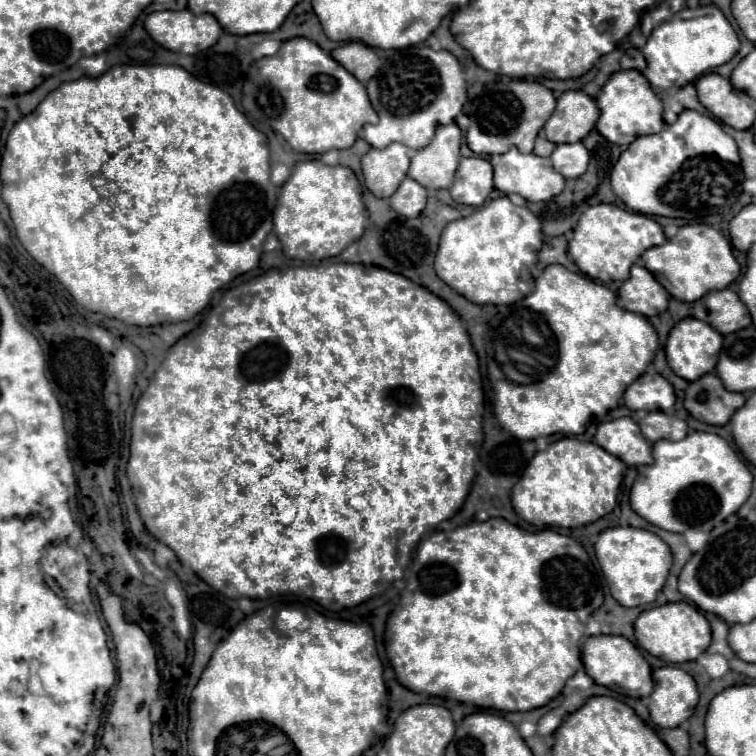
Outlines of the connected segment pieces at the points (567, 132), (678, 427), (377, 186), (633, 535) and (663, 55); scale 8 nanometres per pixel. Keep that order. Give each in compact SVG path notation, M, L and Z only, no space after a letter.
M566 91L544 125L544 133L552 143L578 143L598 121L598 105L584 91Z
M654 411L654 413L646 413L640 421L642 433L650 443L656 443L660 439L670 439L670 441L680 441L686 437L688 433L688 425L686 421L664 413L664 411Z
M392 143L386 149L370 149L362 157L364 185L380 199L388 199L408 173L412 151L402 143Z
M612 527L600 533L596 545L594 545L600 569L606 577L606 583L610 587L612 597L622 607L636 607L644 603L654 603L656 595L662 591L670 567L672 567L672 555L670 547L646 529L634 529L634 527Z
M714 5L696 9L686 7L674 13L672 19L654 27L654 31L650 33L648 43L642 49L648 63L644 75L654 89L682 87L686 83L696 81L706 71L728 63L738 53L738 49L740 49L738 35L718 7Z

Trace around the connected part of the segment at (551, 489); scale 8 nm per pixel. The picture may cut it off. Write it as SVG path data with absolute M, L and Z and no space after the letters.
M564 437L564 439L554 441L552 445L548 445L548 449L538 451L532 457L524 475L520 477L520 481L512 489L512 507L526 523L536 525L536 527L572 529L572 527L588 525L588 523L594 523L600 517L608 515L614 509L624 471L626 471L626 465L618 457L604 451L600 445L590 443L590 441L578 441L578 439Z

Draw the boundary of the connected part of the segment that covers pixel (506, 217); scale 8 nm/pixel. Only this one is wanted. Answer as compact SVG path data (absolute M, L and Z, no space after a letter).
M508 197L494 199L480 207L476 213L452 221L446 225L440 237L434 271L454 291L478 305L510 305L532 293L532 275L528 267L534 267L542 249L542 225L538 217L524 205L514 205Z

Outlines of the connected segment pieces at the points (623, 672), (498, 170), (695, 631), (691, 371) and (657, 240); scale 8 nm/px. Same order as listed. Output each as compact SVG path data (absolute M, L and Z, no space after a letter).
M596 635L588 637L582 645L582 663L586 673L604 687L620 687L628 691L636 691L640 697L648 697L652 693L652 677L650 677L650 665L644 659L644 655L636 649L634 643L630 643L622 635Z
M512 147L508 153L504 155L492 155L490 163L494 167L494 187L506 195L516 193L526 201L550 201L552 197L556 197L558 193L562 193L566 181L562 175L558 175L558 171L554 171L550 159L538 157L534 153L524 155L520 153L516 147Z
M666 603L648 611L642 611L640 617L634 621L636 641L642 649L650 655L660 657L670 663L686 663L696 661L710 645L710 623L706 617L692 605L680 603Z
M688 317L688 319L682 319L670 331L668 341L666 341L666 359L678 377L682 377L686 381L694 381L716 369L720 349L722 349L722 335L718 331L714 331L714 327L710 327L706 321Z
M594 205L588 207L574 233L572 241L568 243L568 255L574 259L578 269L592 279L600 279L604 283L608 281L626 281L630 267L636 263L636 259L642 255L642 251L666 243L662 227L648 215L626 211L616 205Z

